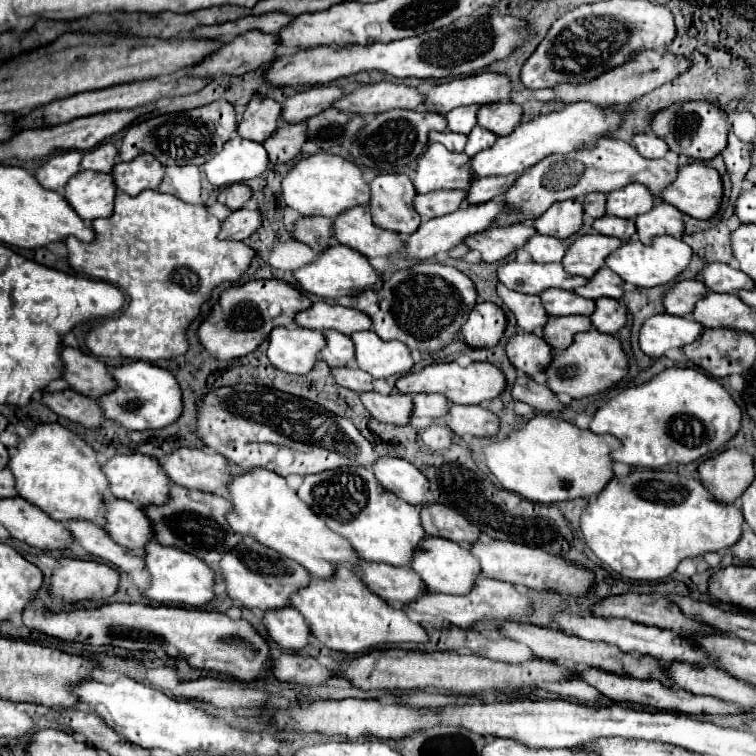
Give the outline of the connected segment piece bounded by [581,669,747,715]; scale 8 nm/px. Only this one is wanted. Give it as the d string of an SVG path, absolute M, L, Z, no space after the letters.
M585 669L581 671L581 679L587 681L589 685L597 687L603 695L607 695L613 701L631 701L631 703L639 703L639 705L651 705L655 709L663 709L663 711L673 711L673 713L689 713L689 715L743 715L747 713L745 707L715 699L715 697L705 697L705 695L693 695L681 687L665 687L655 679L647 679L647 681L639 681L633 677L623 677L623 675L615 675L615 673L607 673L603 669Z

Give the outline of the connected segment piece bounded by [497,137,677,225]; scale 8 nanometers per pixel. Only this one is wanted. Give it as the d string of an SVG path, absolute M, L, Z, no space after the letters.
M605 137L597 141L597 145L587 151L573 151L569 155L549 155L537 165L529 167L515 185L505 193L505 199L509 205L513 205L517 211L513 215L505 213L497 225L511 225L515 221L523 221L527 217L539 217L545 213L553 203L565 201L565 199L581 199L587 193L601 191L601 193L611 193L617 191L629 183L641 183L645 185L657 201L661 201L661 191L665 191L673 181L677 179L677 165L667 163L665 159L645 159L633 149L633 145Z

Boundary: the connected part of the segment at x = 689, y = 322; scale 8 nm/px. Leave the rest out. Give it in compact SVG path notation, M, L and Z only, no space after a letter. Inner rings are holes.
M669 313L655 315L645 321L641 327L639 345L645 355L657 359L663 357L665 351L675 347L685 347L693 343L705 327L691 317L675 317Z

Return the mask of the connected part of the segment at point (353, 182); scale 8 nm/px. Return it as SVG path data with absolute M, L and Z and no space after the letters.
M317 153L307 159L301 159L283 179L283 199L285 203L299 211L303 217L307 215L325 215L325 217L337 217L337 213L343 213L345 209L353 209L357 205L369 203L369 185L365 183L361 169L339 157L329 153Z

